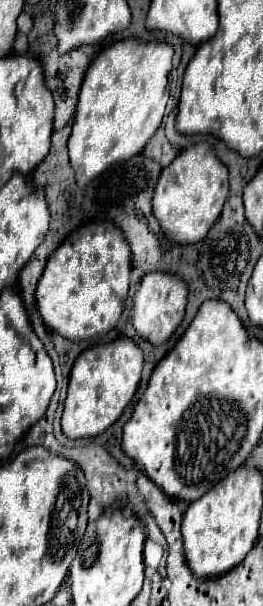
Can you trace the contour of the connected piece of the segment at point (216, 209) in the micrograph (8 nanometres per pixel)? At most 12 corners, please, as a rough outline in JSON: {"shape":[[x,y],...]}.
{"shape":[[209,144],[163,168],[153,216],[195,244],[221,216],[227,168]]}

